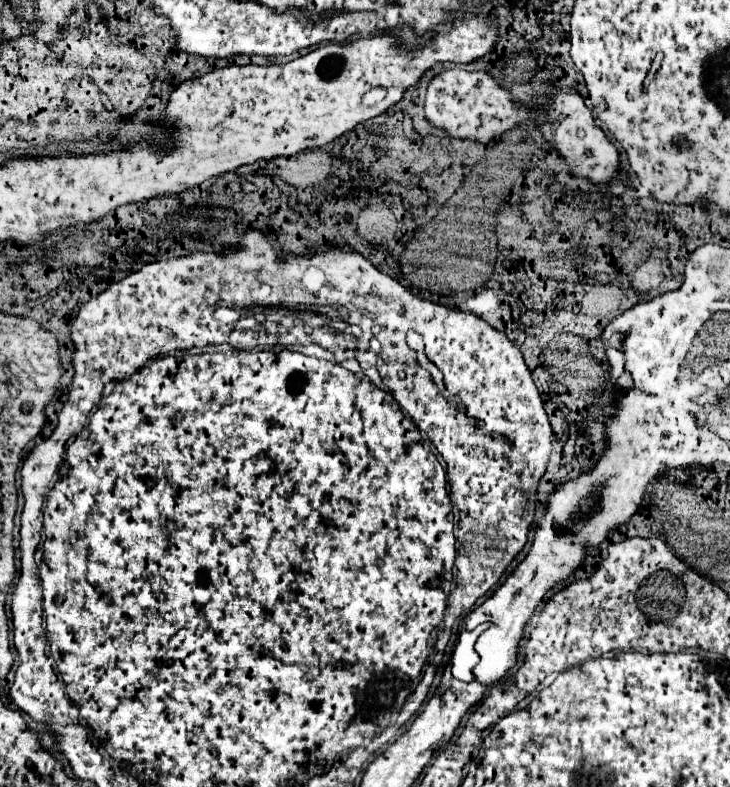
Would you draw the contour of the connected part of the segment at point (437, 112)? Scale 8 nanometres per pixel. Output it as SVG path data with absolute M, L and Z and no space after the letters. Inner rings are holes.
M448 68L434 76L426 92L426 118L432 126L458 138L474 138L480 142L490 142L498 138L504 130L530 118L530 110L524 106L514 106L506 90L486 72L466 72Z

